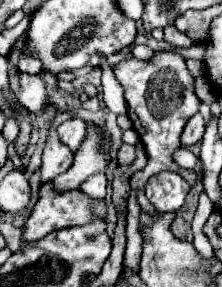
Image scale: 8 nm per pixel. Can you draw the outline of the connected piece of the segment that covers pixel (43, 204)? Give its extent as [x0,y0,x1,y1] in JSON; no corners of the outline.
[24,180,106,242]

